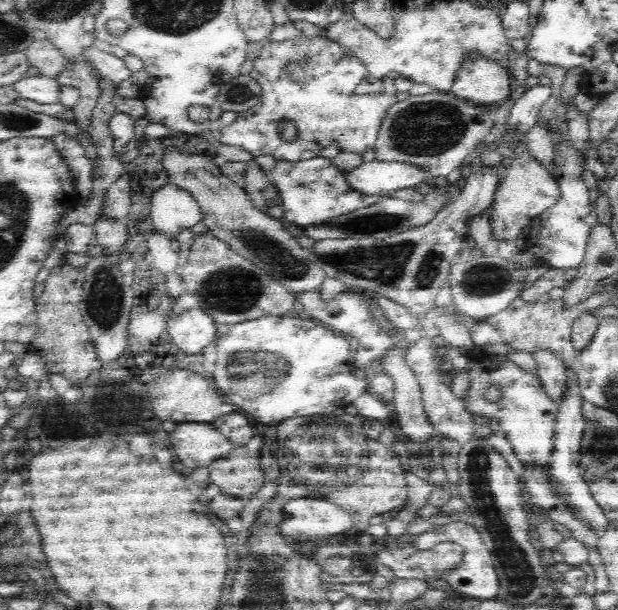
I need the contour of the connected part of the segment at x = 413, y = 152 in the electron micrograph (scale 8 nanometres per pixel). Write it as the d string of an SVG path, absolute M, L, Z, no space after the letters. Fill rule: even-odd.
M428 93L397 101L383 117L374 146L376 160L411 163L421 166L435 178L447 177L491 132L494 122L489 114L489 108L470 104L448 93Z

